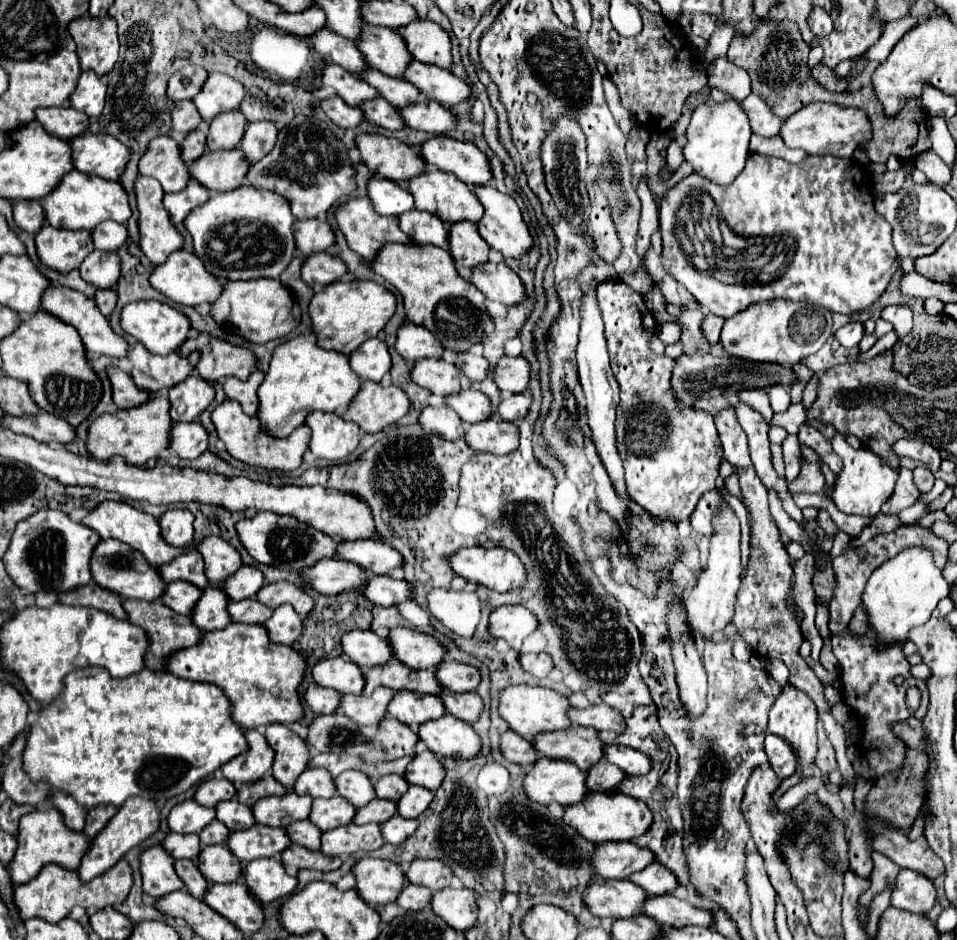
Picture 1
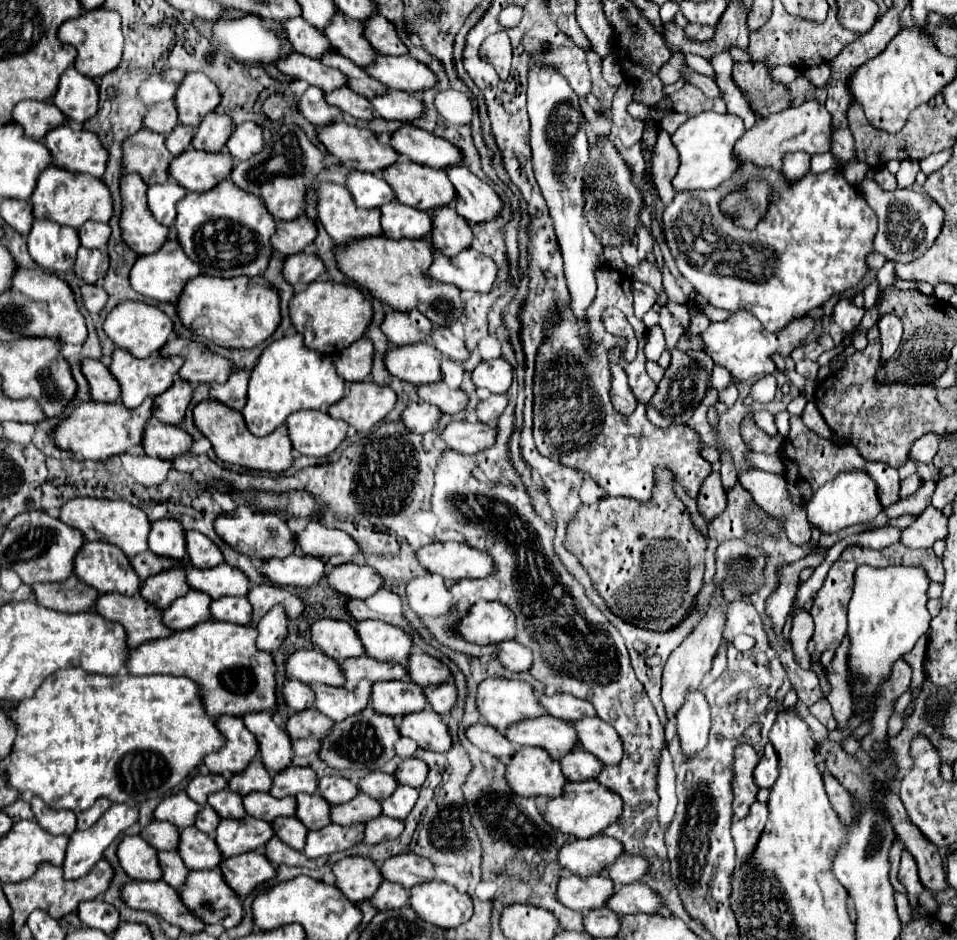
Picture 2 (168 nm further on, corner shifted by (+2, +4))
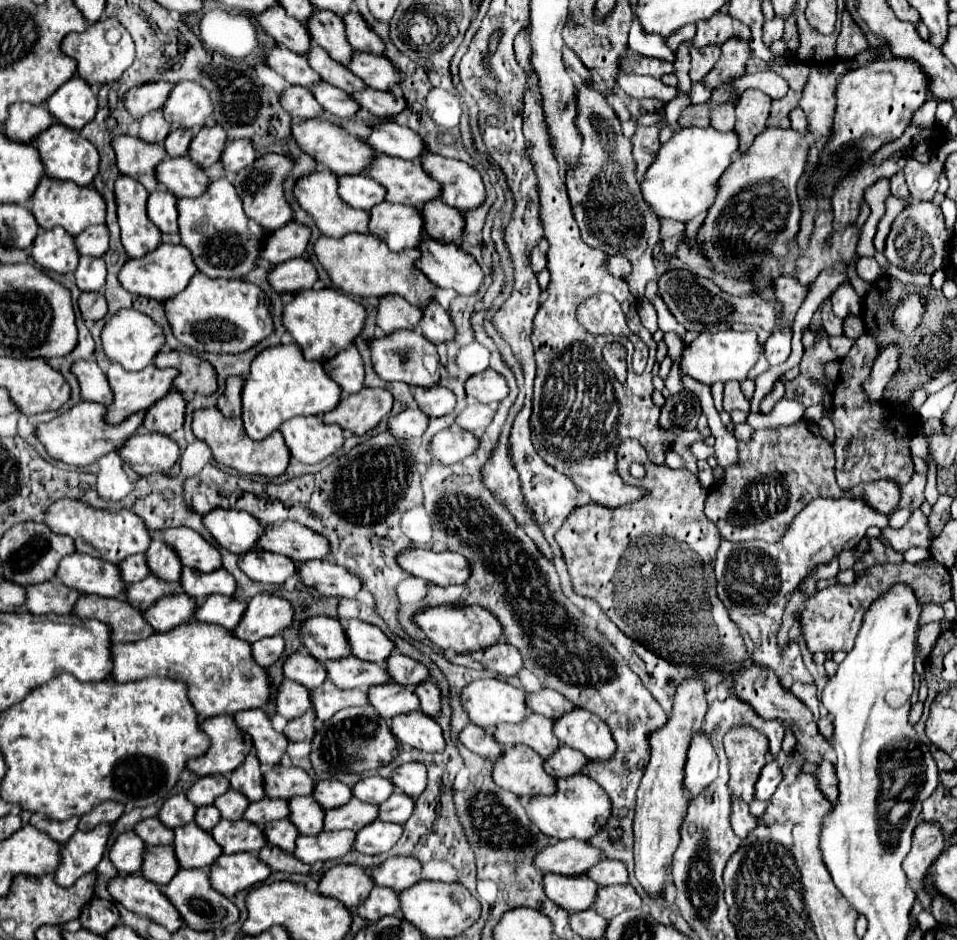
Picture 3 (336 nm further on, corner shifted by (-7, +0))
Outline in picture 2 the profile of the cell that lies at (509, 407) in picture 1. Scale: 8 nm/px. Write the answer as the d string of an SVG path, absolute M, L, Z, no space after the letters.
M492 394L486 400L478 402L476 416L478 416L480 422L484 422L488 426L494 426L498 422L498 416L502 414L502 408L506 408L506 404L508 404L508 396L506 394L502 394L502 396Z

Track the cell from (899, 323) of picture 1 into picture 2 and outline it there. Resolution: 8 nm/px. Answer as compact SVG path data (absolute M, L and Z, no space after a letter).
M886 314L878 322L878 330L880 330L880 344L882 344L880 364L886 364L892 358L892 354L896 352L900 340L902 340L902 322L894 314Z

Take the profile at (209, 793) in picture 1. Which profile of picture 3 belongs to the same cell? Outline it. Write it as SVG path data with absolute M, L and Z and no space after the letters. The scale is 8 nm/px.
M221 774L197 778L197 782L187 790L187 798L195 806L211 806L213 800L229 790L229 780Z

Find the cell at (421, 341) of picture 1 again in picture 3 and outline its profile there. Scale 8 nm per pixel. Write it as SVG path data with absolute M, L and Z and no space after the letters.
M385 296L379 300L377 326L381 328L383 334L397 332L399 328L417 328L421 318L423 318L423 310L407 304L399 296Z

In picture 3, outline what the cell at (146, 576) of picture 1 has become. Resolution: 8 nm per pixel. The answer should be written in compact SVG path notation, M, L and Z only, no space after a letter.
M71 554L61 560L57 578L83 594L97 594L105 598L121 598L127 590L119 576L119 566L83 554Z

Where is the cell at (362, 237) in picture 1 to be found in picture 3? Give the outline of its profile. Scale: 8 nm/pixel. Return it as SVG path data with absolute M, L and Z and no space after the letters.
M321 170L321 172L315 172L311 176L303 176L297 182L297 186L295 186L295 198L299 200L301 208L315 218L319 230L325 236L339 238L339 236L345 236L347 232L367 234L369 232L369 212L365 212L365 210L353 210L351 206L347 206L339 198L337 188L339 188L339 184L337 184L335 174L331 174L329 170Z

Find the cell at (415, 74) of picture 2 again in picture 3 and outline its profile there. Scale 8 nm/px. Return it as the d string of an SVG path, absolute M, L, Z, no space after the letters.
M355 52L347 68L355 72L355 76L363 78L369 88L375 88L375 90L389 90L393 86L401 86L403 82L401 72L387 56Z

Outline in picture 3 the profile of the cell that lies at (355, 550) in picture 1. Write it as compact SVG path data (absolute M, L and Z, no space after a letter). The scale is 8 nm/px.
M289 520L281 526L267 526L259 544L263 550L289 556L297 562L325 560L331 554L331 546L325 536Z

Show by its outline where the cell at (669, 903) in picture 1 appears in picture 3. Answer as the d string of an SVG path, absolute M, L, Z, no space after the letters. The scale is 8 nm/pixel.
M623 884L623 886L605 886L599 888L597 892L597 900L595 900L595 910L611 920L611 916L617 916L623 910L629 908L641 908L643 900L639 898L637 890L631 884Z

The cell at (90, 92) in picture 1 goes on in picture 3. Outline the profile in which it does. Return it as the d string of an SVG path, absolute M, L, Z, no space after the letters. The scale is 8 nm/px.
M75 74L47 100L47 108L51 116L67 128L81 130L95 118L97 96L91 92L89 84Z

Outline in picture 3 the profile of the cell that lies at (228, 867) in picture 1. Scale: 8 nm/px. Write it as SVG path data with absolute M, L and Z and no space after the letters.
M193 822L179 826L173 832L173 848L181 868L211 868L211 864L215 864L215 860L223 854L213 836Z

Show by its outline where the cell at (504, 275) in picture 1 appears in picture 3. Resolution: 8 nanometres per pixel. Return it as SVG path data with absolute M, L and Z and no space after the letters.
M429 236L423 238L423 244L419 246L419 250L421 250L421 258L417 260L417 268L433 284L437 284L439 288L453 288L457 294L463 294L463 296L471 296L471 294L479 292L485 274L483 274L481 266L477 264L477 260L471 254L463 252L455 244L441 244L441 242L437 242Z

